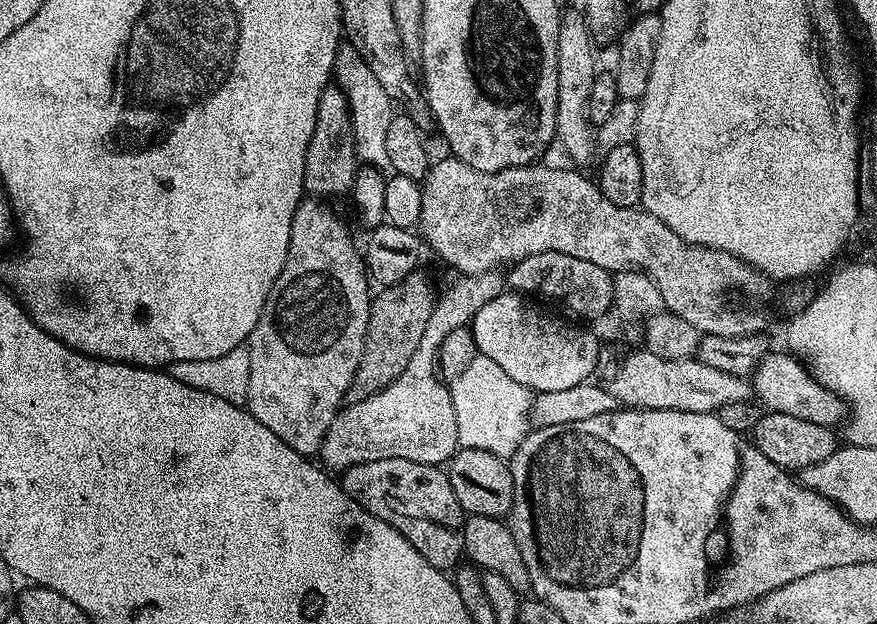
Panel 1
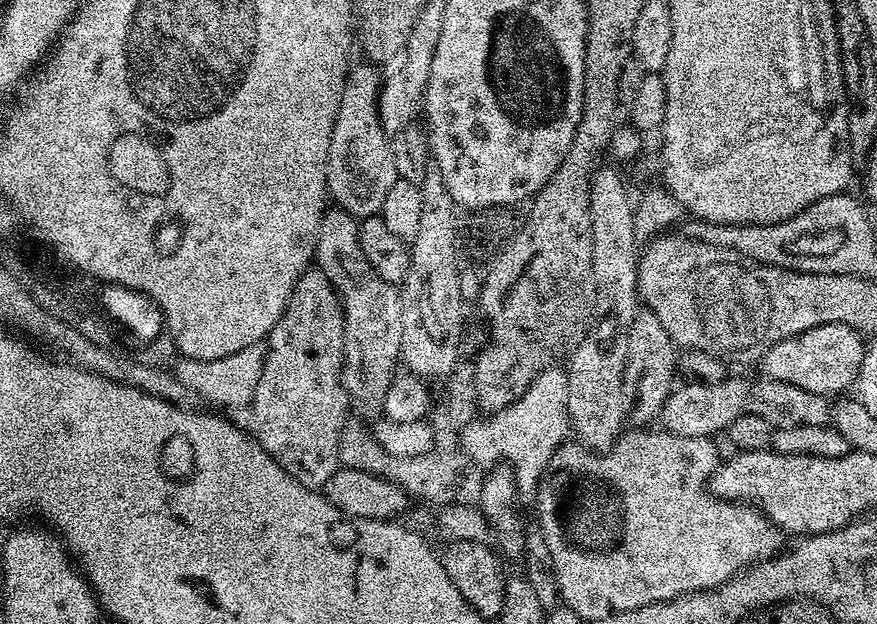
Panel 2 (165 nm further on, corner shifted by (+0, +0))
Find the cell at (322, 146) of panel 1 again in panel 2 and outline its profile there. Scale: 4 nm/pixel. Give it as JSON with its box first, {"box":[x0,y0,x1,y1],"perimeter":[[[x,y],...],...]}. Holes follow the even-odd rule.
{"box":[314,207,402,402],"perimeter":[[[329,207],[320,217],[314,262],[330,278],[344,307],[344,388],[353,401],[380,402],[392,384],[392,363],[401,357],[402,306],[397,285],[383,280],[370,266],[362,254],[360,220],[344,208]]]}

